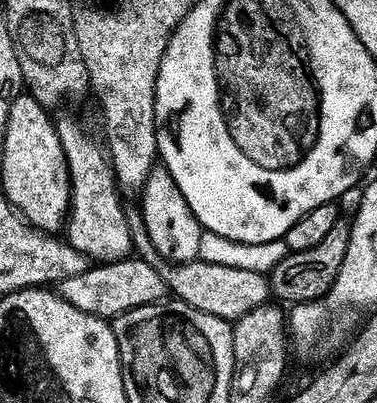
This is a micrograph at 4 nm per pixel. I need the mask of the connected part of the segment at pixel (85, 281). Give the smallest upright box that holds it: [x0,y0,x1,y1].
[61,260,168,320]

